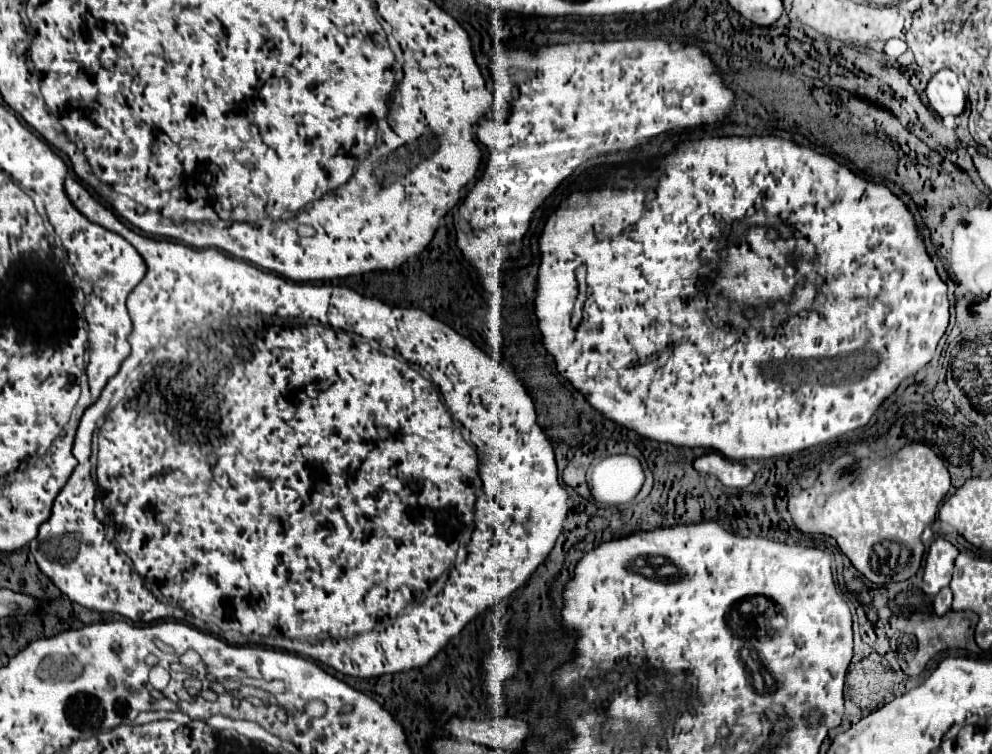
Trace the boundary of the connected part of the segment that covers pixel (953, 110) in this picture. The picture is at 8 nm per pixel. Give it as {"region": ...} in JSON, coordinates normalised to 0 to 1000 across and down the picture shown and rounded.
{"region":[[[961,93],[945,95],[934,111],[934,130],[939,143],[949,154],[969,154],[973,149],[975,127]]]}

